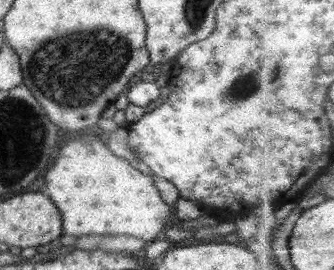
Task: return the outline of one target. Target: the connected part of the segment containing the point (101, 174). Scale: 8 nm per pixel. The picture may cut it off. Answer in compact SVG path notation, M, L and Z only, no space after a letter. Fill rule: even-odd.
M84 135L76 141L66 143L60 149L60 157L56 157L56 163L50 167L44 179L46 179L46 189L50 193L50 199L62 213L66 235L78 237L78 235L92 235L92 233L96 235L110 233L110 235L132 235L151 242L165 227L171 215L172 206L162 200L160 192L154 186L152 175L138 171L136 165L110 153L98 136Z

